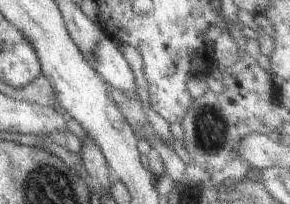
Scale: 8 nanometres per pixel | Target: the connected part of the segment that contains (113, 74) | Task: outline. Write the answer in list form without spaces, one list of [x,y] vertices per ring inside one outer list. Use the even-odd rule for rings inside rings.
[[[104,36],[92,51],[94,71],[112,89],[136,93],[134,76],[122,54],[116,49],[118,41]]]

